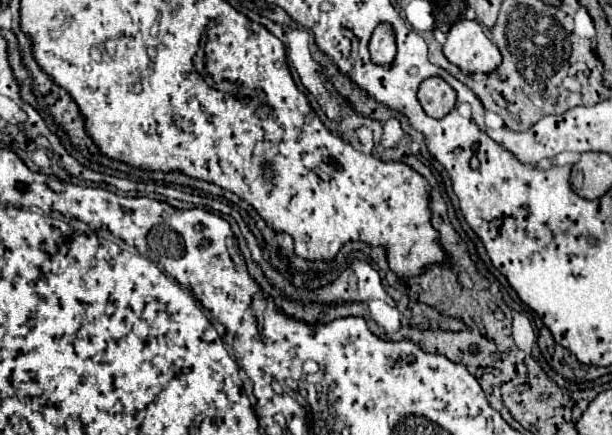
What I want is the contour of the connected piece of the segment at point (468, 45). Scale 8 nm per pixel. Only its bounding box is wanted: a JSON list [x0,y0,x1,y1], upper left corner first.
[444,19,502,73]

